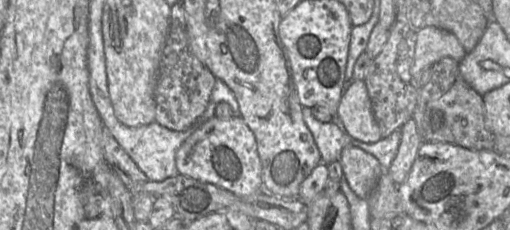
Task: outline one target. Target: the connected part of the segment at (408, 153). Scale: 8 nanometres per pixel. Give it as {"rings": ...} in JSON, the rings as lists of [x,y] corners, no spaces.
{"rings":[[[413,117],[402,125],[400,131],[401,140],[397,154],[390,167],[385,169],[397,184],[403,183],[408,177],[423,143]]]}

